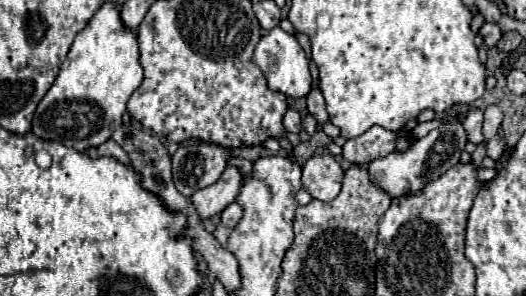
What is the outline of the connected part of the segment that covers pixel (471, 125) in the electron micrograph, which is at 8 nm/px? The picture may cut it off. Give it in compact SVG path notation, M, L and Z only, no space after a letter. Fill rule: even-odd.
M471 108L471 110L467 112L467 118L465 118L465 130L467 130L467 138L469 138L471 142L483 142L481 124L483 124L483 110Z

